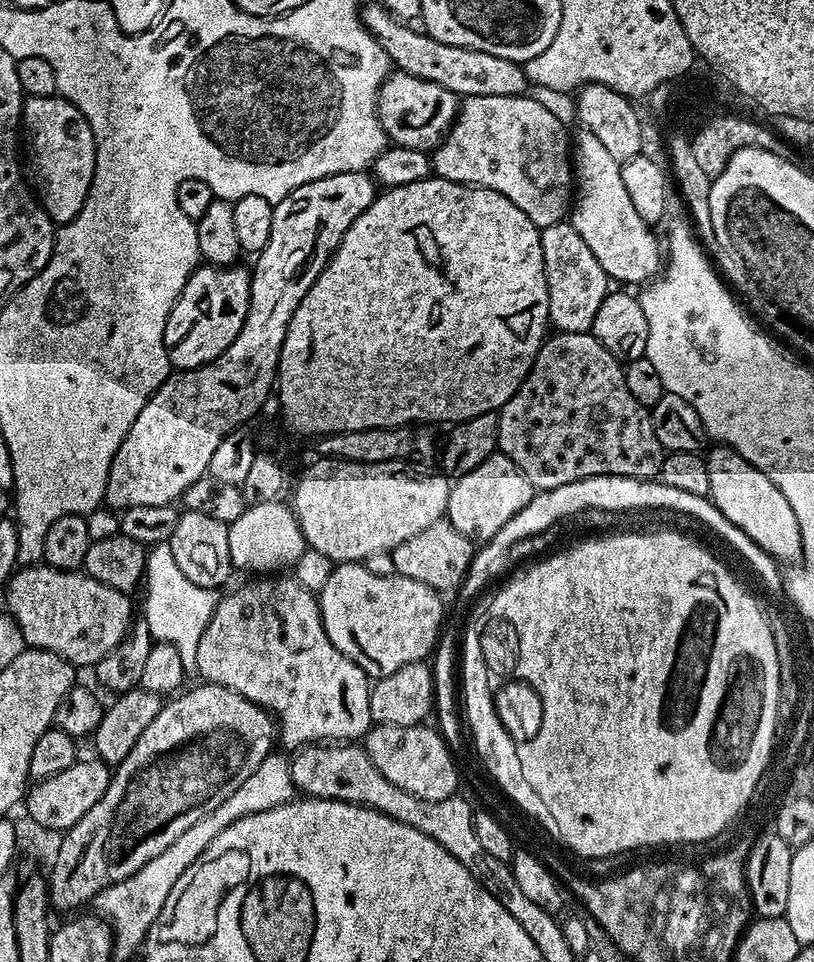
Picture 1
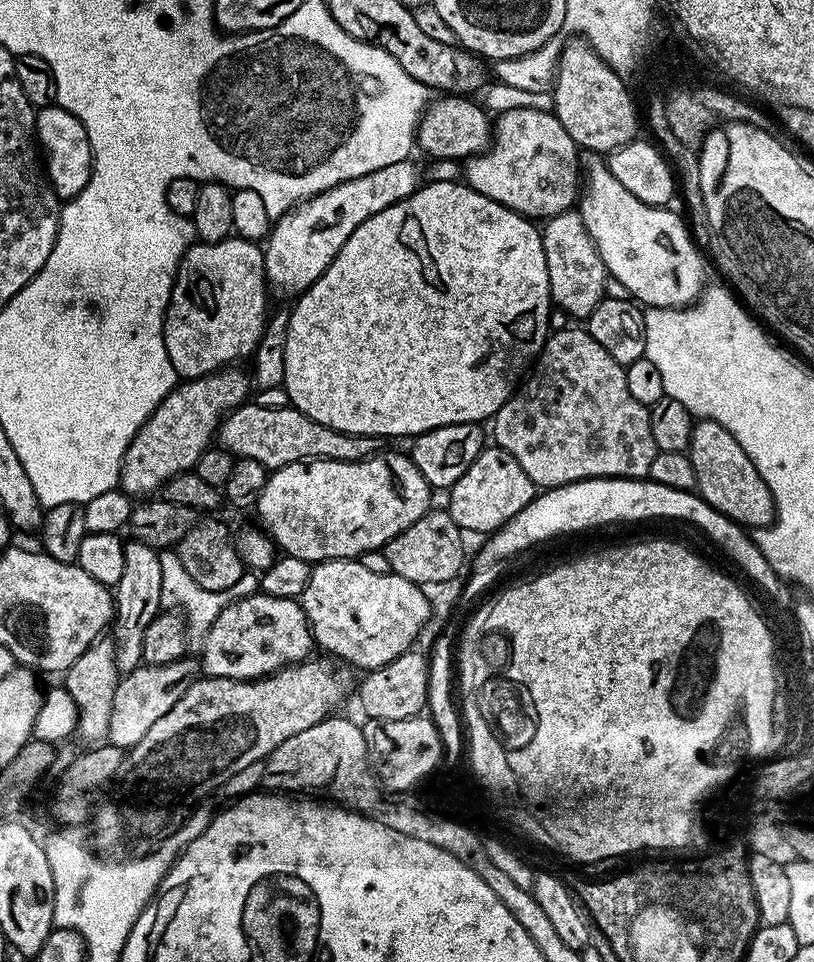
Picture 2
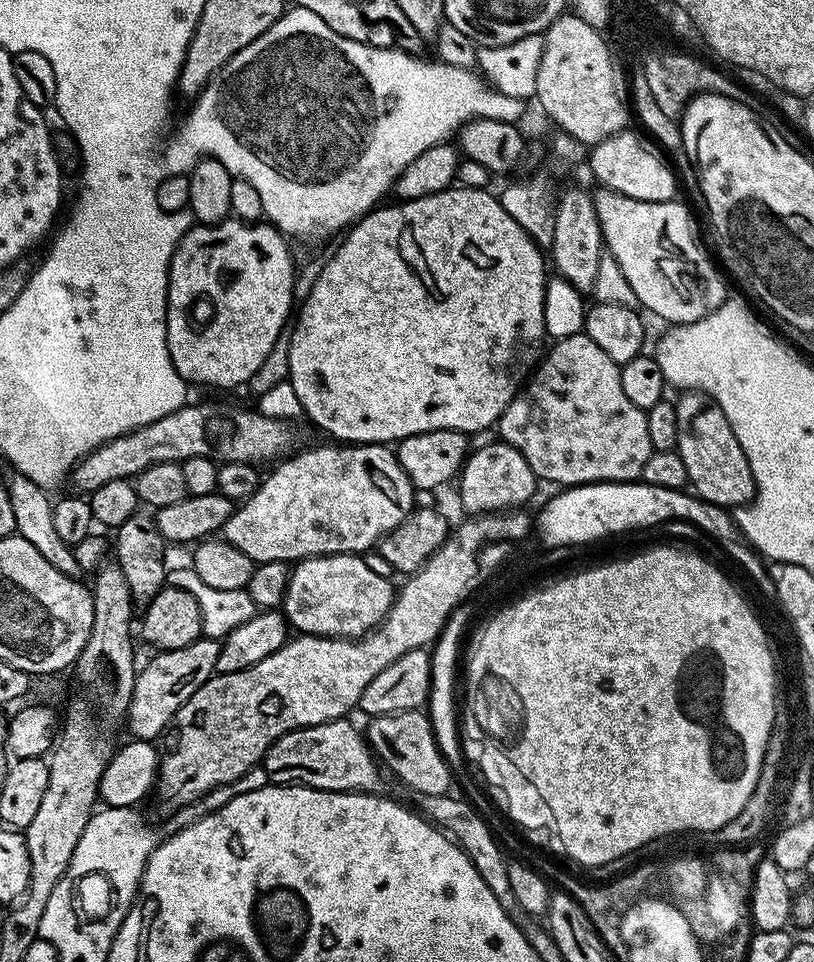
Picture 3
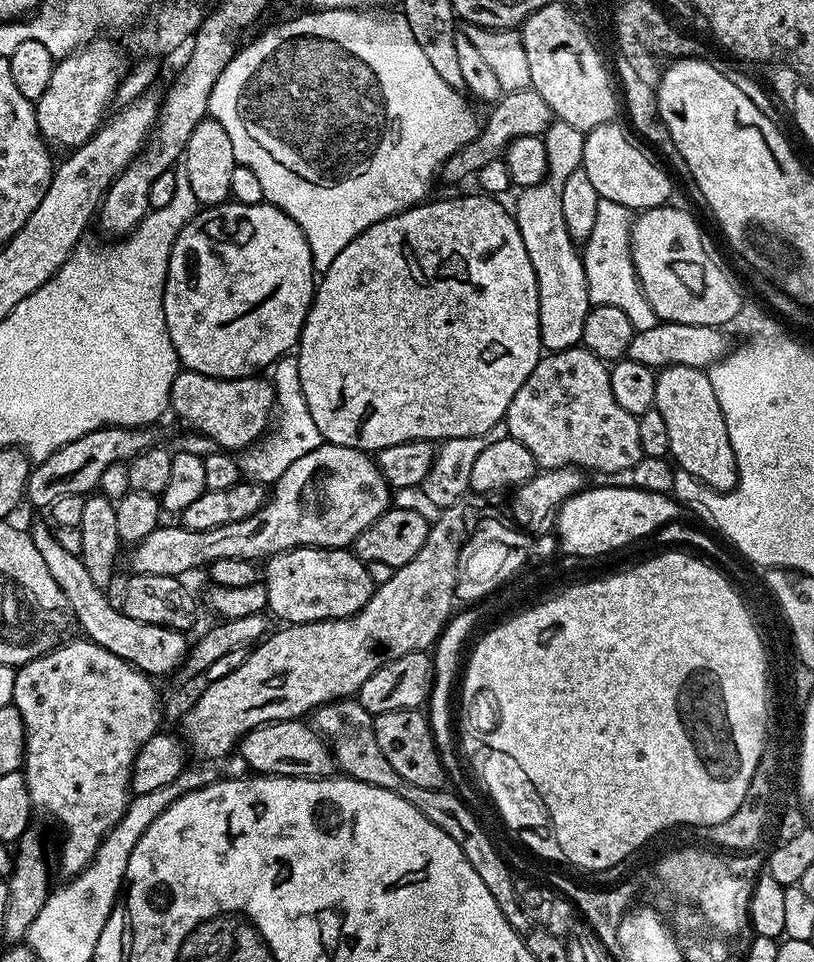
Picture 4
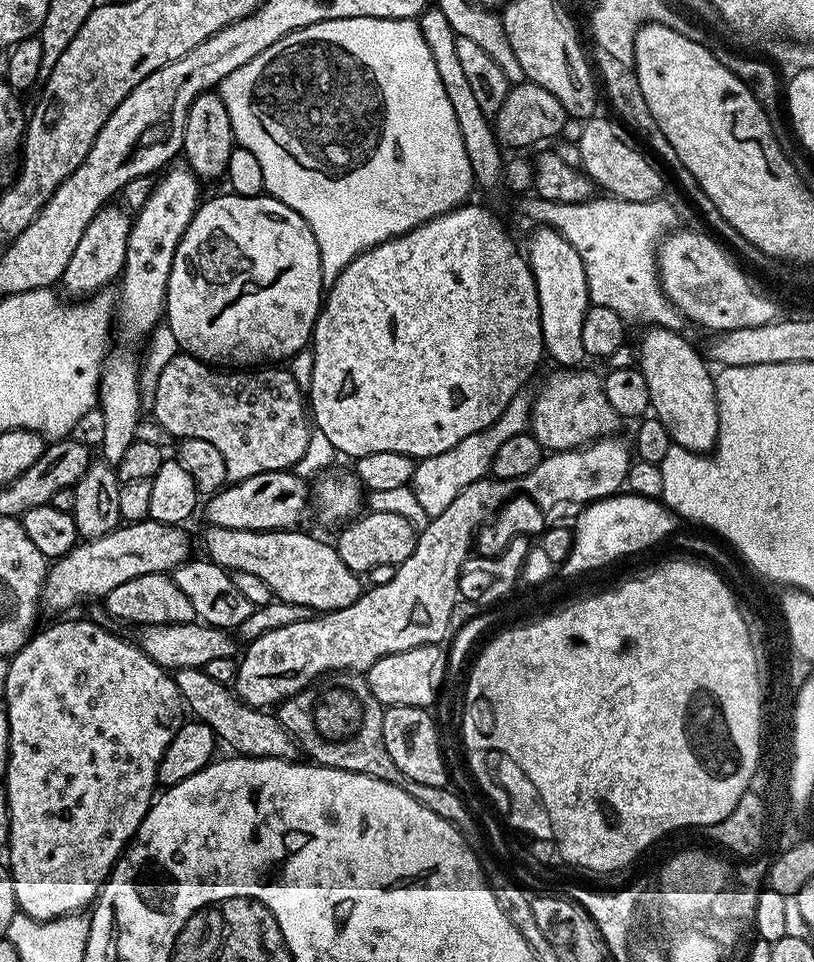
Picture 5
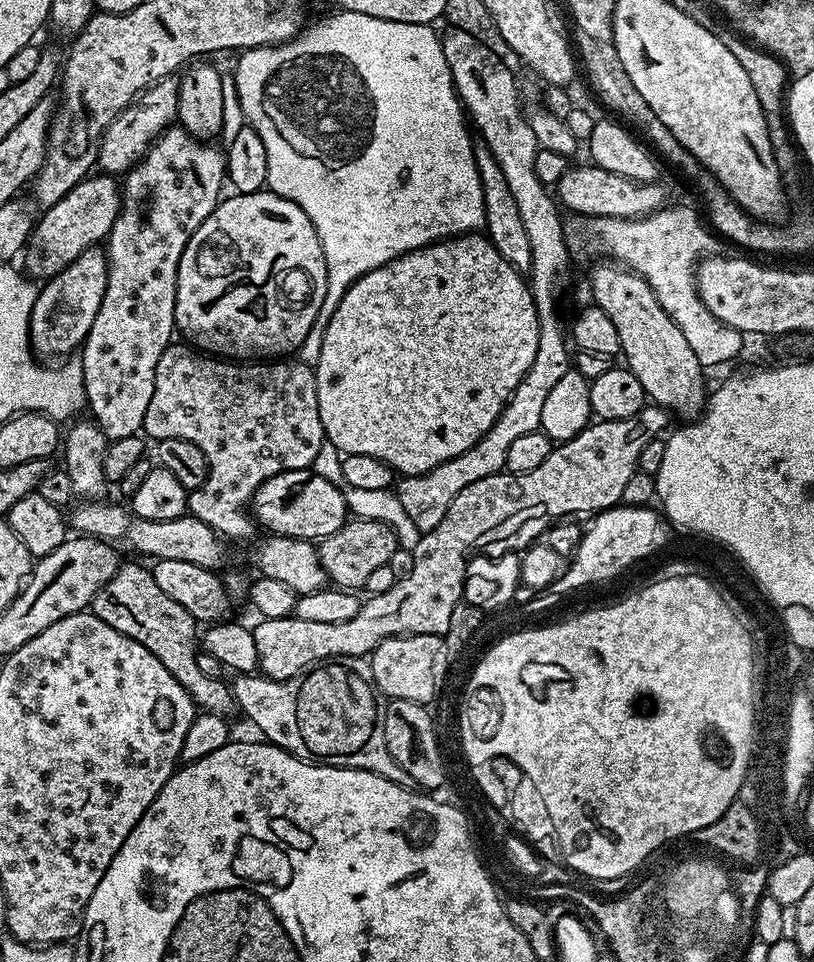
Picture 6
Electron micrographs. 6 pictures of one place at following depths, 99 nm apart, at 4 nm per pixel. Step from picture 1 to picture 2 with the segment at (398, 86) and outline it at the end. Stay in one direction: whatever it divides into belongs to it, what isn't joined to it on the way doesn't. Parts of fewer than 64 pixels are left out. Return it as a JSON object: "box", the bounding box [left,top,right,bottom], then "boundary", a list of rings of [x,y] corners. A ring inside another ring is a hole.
{"box":[416,94,494,162],"boundary":[[[444,94],[439,98],[441,100],[433,99],[425,107],[420,118],[420,127],[416,129],[419,151],[421,148],[422,151],[429,152],[432,160],[454,159],[459,162],[487,152],[494,135],[494,124],[489,113],[477,101],[477,105],[472,101],[475,99],[464,94]]]}

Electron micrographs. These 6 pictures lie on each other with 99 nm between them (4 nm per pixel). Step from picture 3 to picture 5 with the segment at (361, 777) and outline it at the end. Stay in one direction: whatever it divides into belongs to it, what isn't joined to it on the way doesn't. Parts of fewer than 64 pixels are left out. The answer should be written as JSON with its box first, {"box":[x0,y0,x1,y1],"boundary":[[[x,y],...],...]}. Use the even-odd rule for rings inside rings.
{"box":[174,668,298,761],"boundary":[[[182,668],[174,676],[176,686],[185,707],[195,719],[209,724],[217,737],[224,740],[239,755],[261,756],[295,761],[298,756],[296,740],[282,726],[282,722],[271,711],[247,705],[227,686],[210,678],[203,669]]]}

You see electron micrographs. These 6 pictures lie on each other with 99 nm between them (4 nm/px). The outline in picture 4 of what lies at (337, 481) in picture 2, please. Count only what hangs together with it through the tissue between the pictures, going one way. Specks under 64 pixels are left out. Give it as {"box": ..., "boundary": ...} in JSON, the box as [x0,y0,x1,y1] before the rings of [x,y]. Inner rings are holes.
{"box":[131,442,389,578],"boundary":[[[323,442],[308,454],[302,455],[302,458],[298,458],[275,484],[271,485],[270,495],[257,512],[250,514],[250,518],[242,518],[242,522],[230,522],[214,530],[190,530],[179,526],[155,528],[131,549],[131,571],[137,576],[162,574],[184,578],[187,577],[187,572],[192,572],[195,568],[207,569],[209,564],[222,558],[264,562],[268,557],[277,556],[291,548],[348,548],[352,541],[358,538],[358,534],[362,534],[362,530],[366,530],[366,526],[374,523],[389,507],[388,483],[369,453],[361,452],[359,448]]]}

